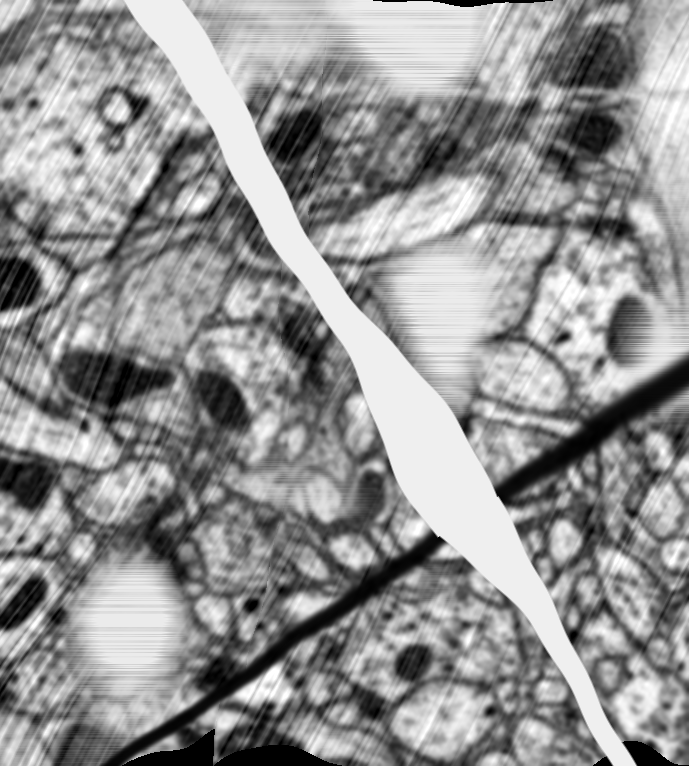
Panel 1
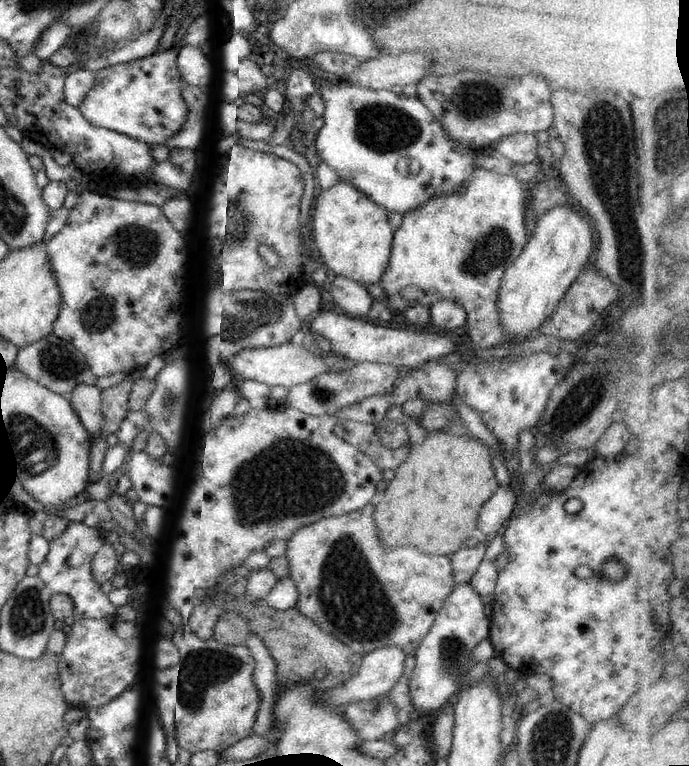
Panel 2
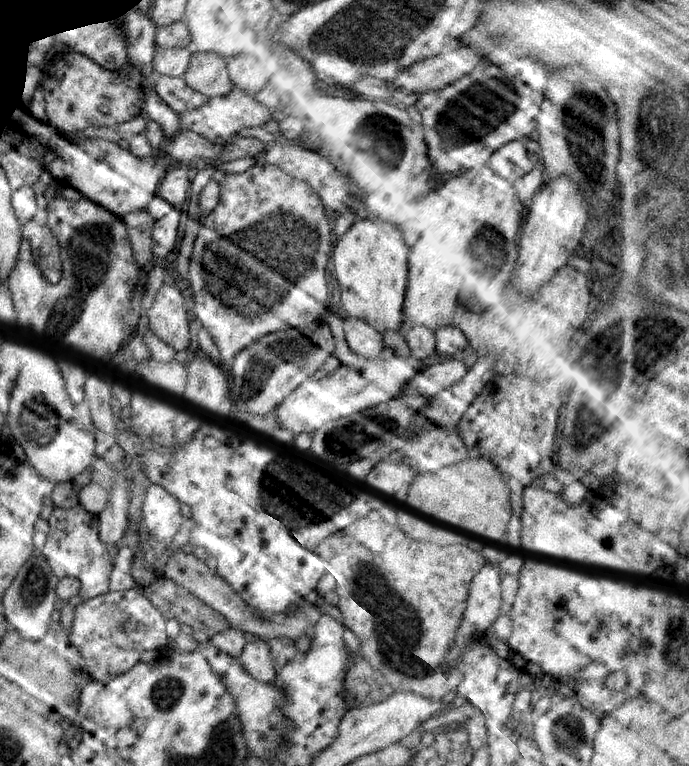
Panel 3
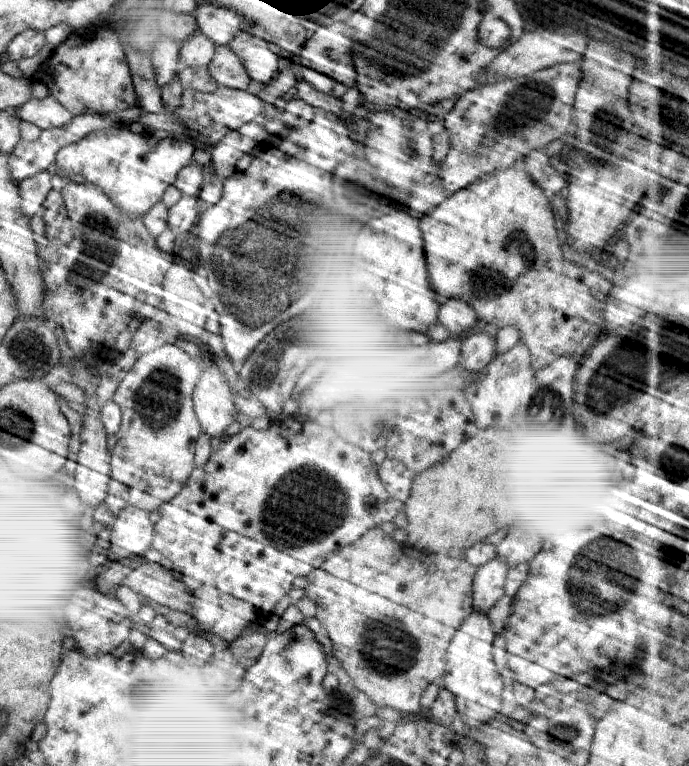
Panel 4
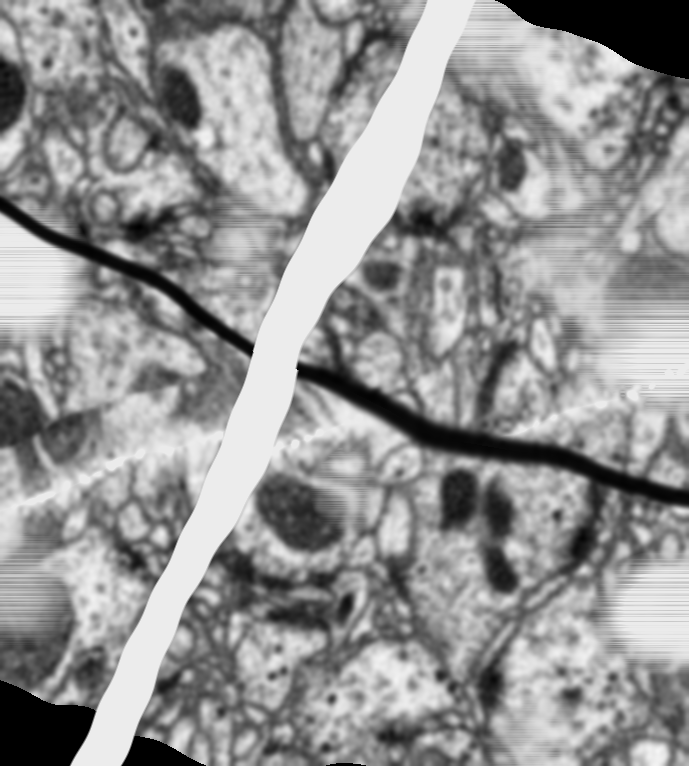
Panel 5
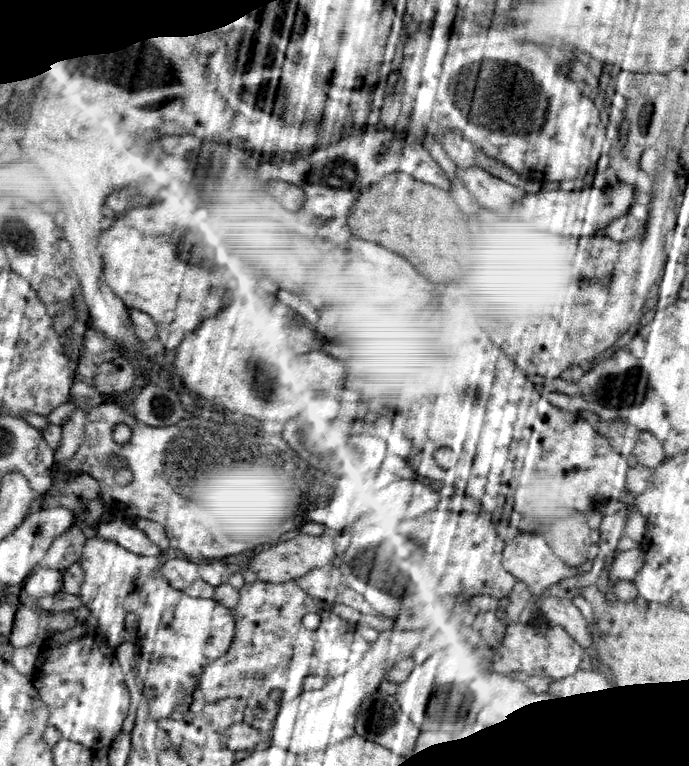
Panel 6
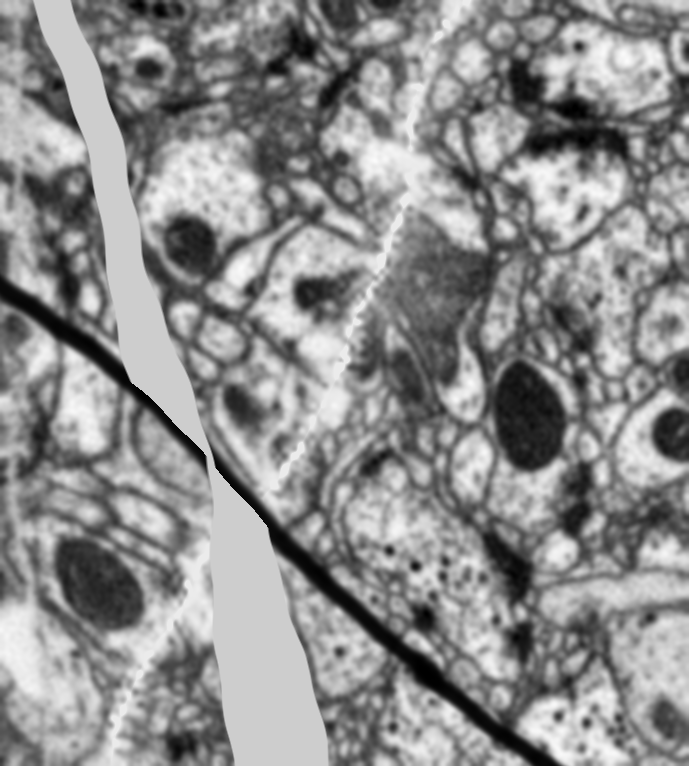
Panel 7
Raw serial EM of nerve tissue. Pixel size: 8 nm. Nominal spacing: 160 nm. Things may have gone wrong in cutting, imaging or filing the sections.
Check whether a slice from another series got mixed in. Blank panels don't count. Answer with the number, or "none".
5

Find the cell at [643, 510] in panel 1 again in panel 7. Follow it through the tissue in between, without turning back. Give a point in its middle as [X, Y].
[449, 92]

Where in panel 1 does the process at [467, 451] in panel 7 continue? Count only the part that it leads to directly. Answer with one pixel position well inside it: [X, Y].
[354, 552]

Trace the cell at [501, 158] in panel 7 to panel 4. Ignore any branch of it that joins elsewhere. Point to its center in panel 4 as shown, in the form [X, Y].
[207, 117]

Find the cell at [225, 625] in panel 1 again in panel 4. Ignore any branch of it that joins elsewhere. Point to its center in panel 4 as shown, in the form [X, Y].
[131, 534]

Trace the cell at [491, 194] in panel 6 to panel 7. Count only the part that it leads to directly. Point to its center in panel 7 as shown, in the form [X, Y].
[140, 515]

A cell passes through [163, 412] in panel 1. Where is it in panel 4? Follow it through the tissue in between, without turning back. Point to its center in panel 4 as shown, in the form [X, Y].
[390, 612]

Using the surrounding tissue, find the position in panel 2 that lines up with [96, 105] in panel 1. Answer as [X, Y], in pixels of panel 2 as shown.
[617, 588]

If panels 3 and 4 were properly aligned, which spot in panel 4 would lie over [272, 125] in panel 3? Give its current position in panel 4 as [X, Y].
[281, 117]

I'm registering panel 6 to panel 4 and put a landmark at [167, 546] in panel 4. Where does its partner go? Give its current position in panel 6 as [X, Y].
[530, 524]

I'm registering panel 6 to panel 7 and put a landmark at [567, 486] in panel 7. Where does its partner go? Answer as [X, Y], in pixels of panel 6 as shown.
[462, 578]

